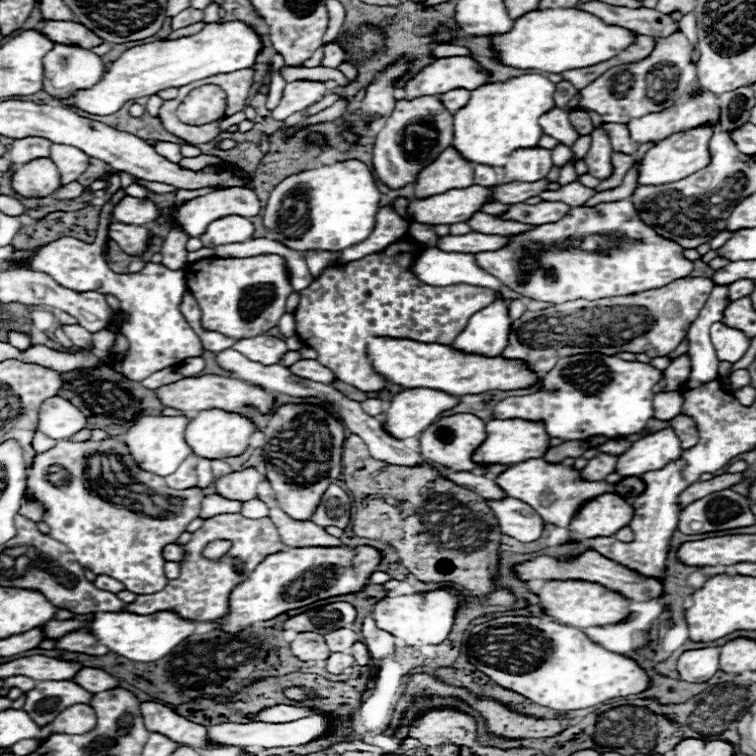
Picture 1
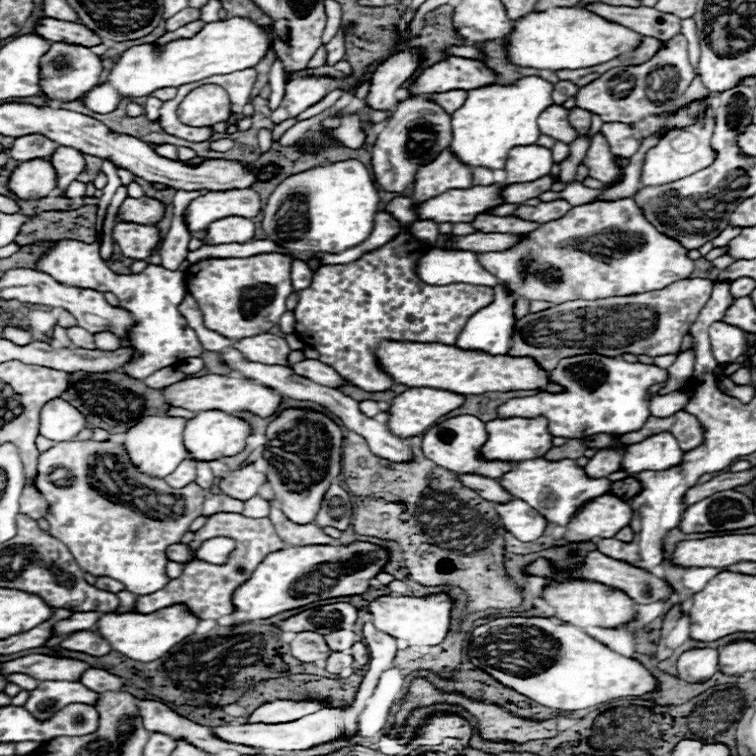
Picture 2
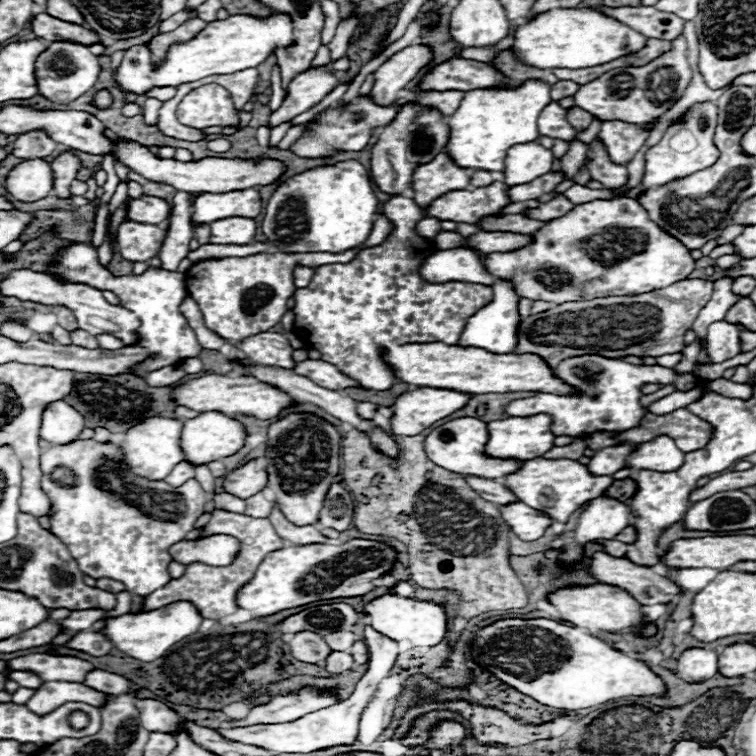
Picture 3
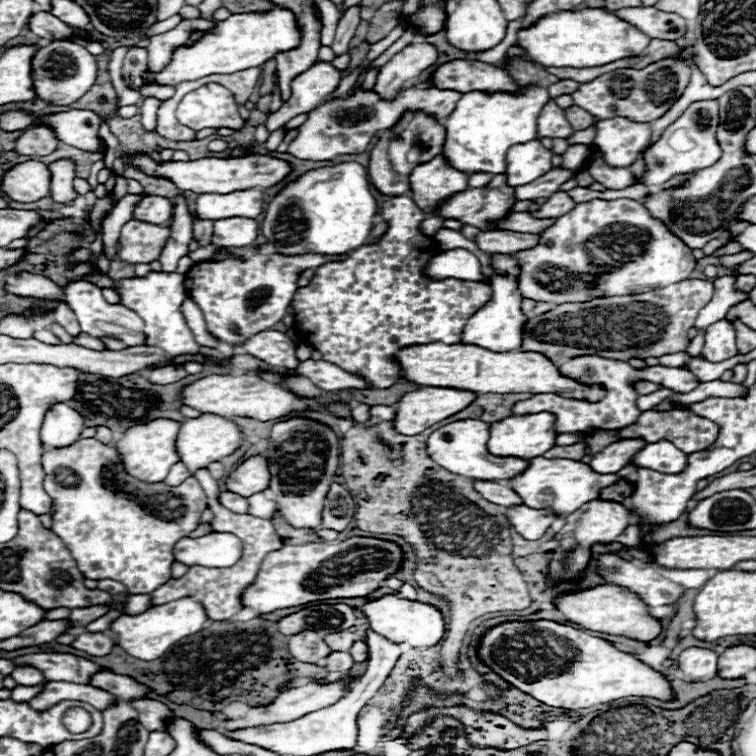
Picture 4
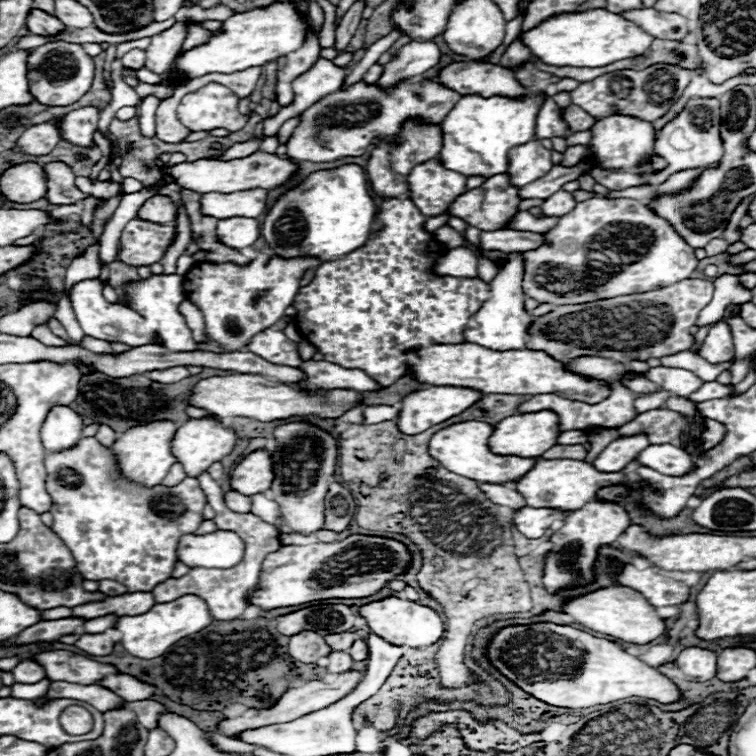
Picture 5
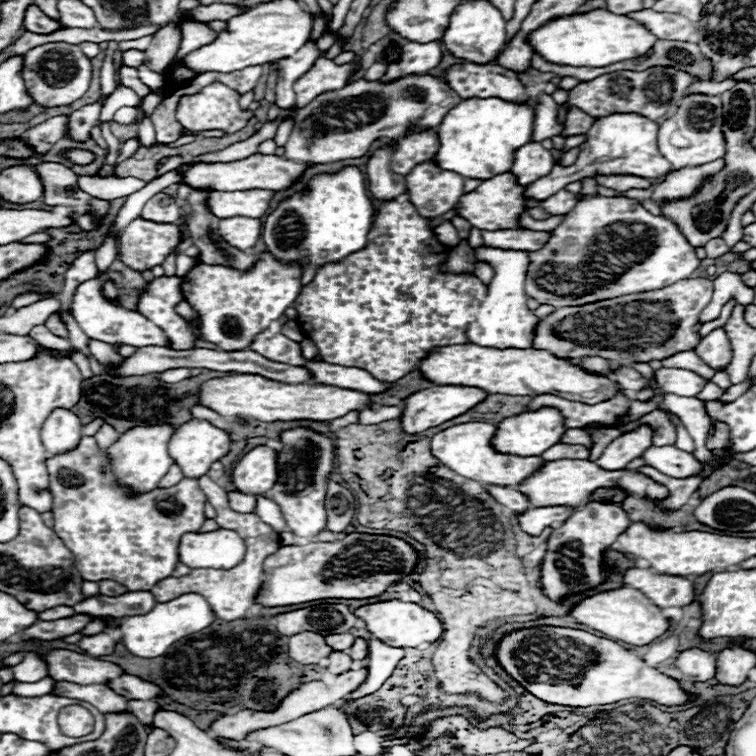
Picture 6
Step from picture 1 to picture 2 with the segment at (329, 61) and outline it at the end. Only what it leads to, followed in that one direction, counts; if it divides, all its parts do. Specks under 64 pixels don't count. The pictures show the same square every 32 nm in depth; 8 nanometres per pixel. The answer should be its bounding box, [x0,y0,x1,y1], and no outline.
[324,26,346,66]

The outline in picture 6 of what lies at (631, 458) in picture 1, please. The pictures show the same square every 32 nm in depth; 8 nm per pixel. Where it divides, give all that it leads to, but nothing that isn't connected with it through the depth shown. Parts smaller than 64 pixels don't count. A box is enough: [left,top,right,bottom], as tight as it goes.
[644,446,702,478]

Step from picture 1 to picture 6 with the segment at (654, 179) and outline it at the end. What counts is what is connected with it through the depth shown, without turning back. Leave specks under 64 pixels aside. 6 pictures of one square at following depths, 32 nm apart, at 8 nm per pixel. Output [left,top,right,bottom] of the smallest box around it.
[658,94,726,170]

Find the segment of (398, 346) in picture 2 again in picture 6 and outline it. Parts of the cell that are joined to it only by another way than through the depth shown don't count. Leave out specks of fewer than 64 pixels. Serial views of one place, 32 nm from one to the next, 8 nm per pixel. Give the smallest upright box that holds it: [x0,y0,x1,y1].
[418,344,622,404]

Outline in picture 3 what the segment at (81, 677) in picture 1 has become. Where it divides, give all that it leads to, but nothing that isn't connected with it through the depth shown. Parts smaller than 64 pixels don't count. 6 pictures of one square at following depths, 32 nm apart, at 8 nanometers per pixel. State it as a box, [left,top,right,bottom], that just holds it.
[86,670,134,696]

